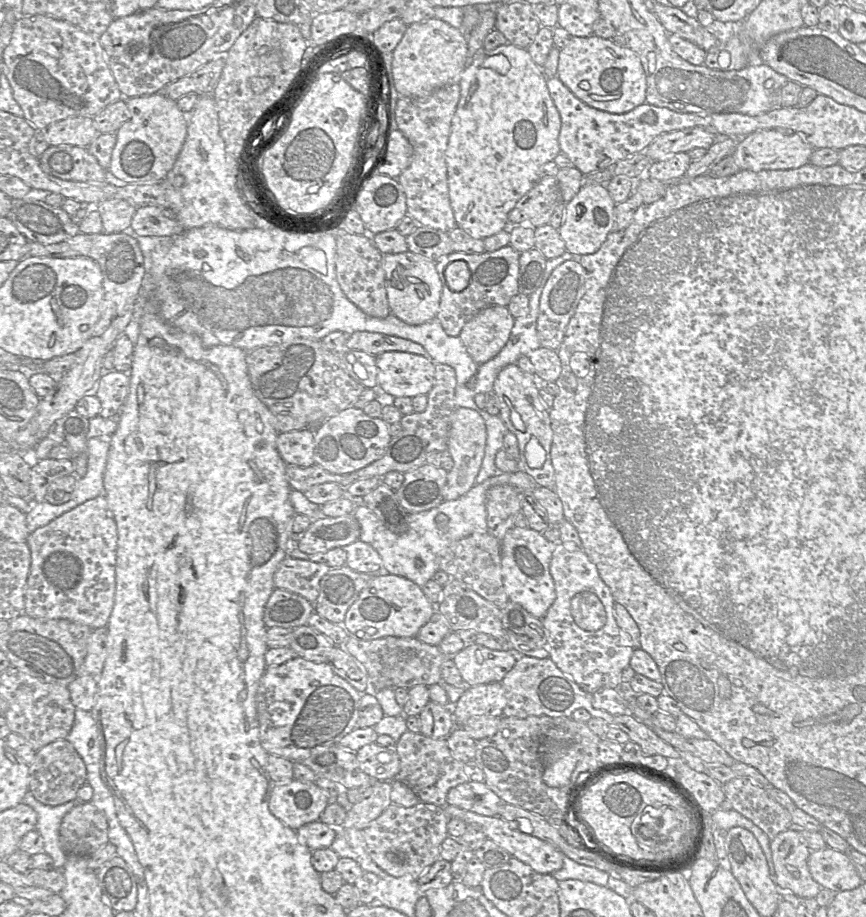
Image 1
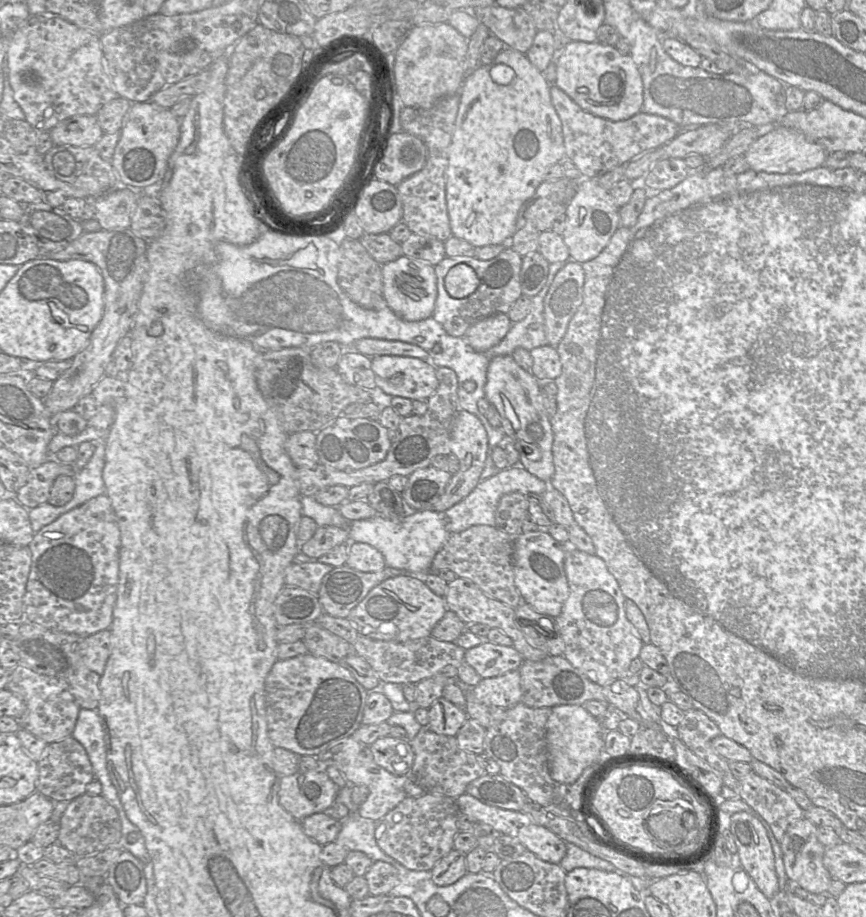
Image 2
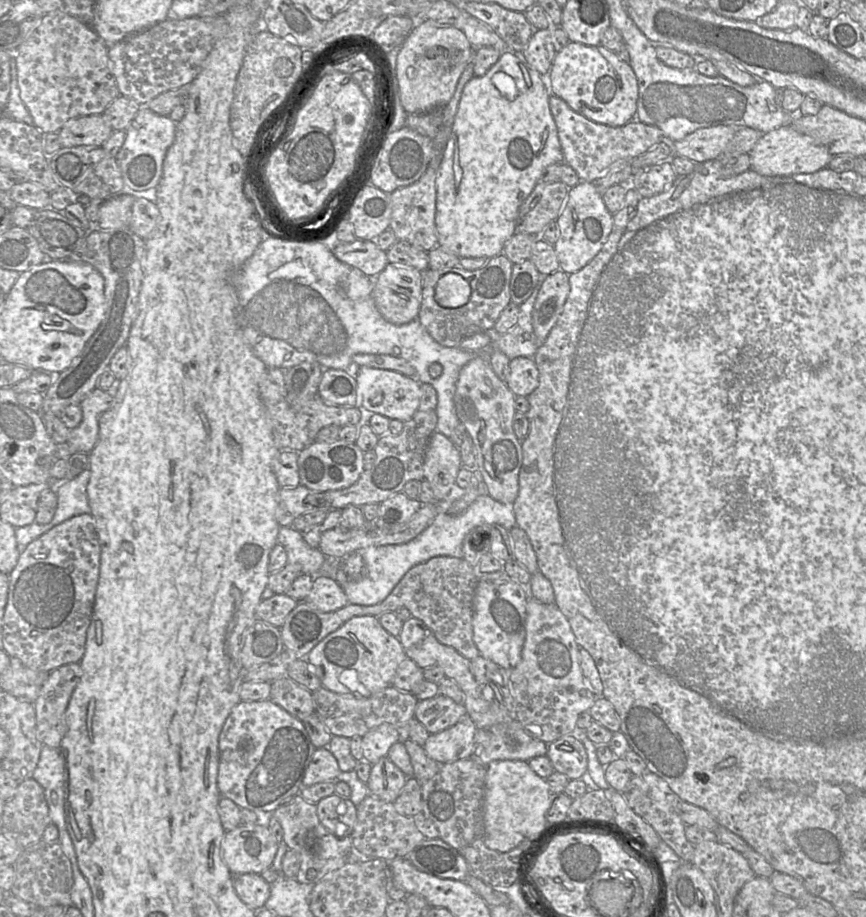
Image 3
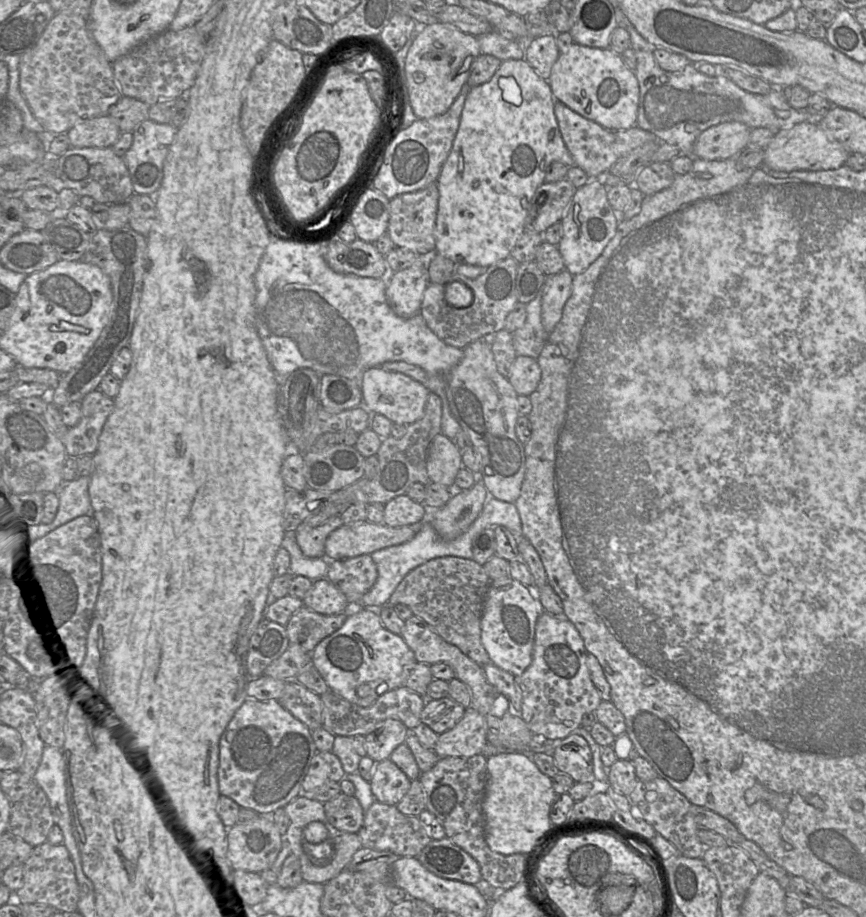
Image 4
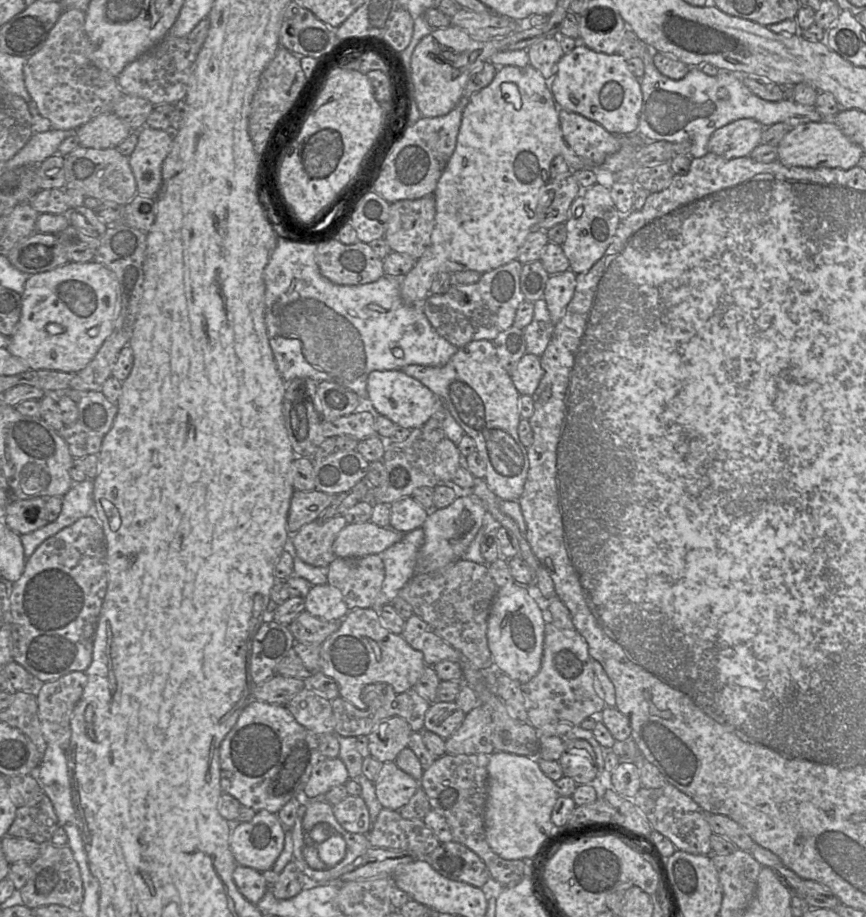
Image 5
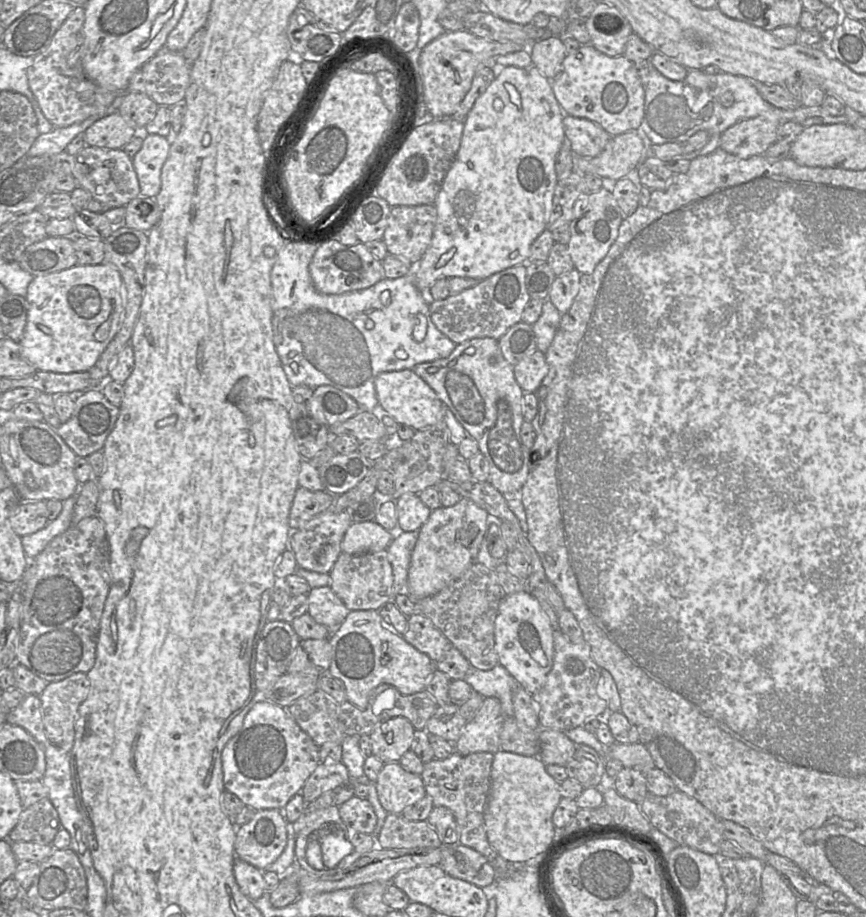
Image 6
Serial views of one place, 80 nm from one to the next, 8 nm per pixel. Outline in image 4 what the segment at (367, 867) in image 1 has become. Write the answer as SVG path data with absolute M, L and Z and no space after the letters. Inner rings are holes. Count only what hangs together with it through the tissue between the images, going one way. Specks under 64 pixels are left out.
M376 800L365 812L363 825L357 834L362 848L390 852L398 857L416 857L432 840L418 816L404 815L399 812L397 805L387 805Z

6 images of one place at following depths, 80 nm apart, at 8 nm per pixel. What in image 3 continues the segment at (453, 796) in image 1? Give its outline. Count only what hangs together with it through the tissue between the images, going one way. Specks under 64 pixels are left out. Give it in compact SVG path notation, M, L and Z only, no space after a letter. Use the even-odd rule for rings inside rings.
M494 760L486 765L485 792L482 804L484 843L498 852L509 852L522 842L535 838L548 824L546 813L553 795L546 779L538 776L521 760Z

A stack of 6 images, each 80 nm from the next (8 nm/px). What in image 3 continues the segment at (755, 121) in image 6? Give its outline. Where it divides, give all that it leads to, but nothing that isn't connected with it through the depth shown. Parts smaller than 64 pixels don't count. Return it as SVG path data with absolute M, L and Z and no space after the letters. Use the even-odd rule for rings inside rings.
M730 125L697 129L679 141L671 142L674 156L683 156L695 163L719 159L734 138L736 130Z

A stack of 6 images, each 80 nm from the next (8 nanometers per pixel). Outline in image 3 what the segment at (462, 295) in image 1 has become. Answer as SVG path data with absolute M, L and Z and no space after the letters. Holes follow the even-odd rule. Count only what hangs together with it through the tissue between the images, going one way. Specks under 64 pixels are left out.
M501 253L490 258L485 267L474 271L467 271L460 267L421 271L422 303L418 317L419 321L437 342L448 347L459 347L464 339L479 332L494 329L502 311L511 302L510 282L513 265L514 263ZM449 272L459 273L470 283L471 296L463 306L456 308L444 307L436 299L437 283L441 277Z

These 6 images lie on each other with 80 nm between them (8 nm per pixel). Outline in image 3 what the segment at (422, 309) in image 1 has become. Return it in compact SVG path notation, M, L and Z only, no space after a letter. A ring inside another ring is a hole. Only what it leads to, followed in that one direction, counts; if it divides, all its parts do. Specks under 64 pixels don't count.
M388 263L375 277L373 298L382 316L393 324L417 319L422 303L422 272Z

